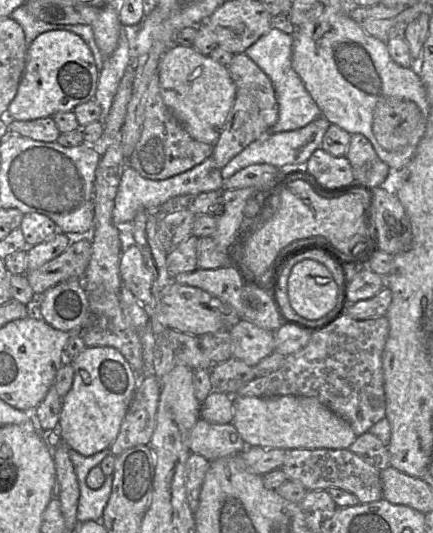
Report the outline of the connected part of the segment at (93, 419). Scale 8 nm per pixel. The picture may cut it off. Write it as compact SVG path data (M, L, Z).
M85 347L73 360L74 379L70 391L62 398L57 437L70 449L91 456L115 441L122 421L138 385L138 376L124 356L114 347Z

